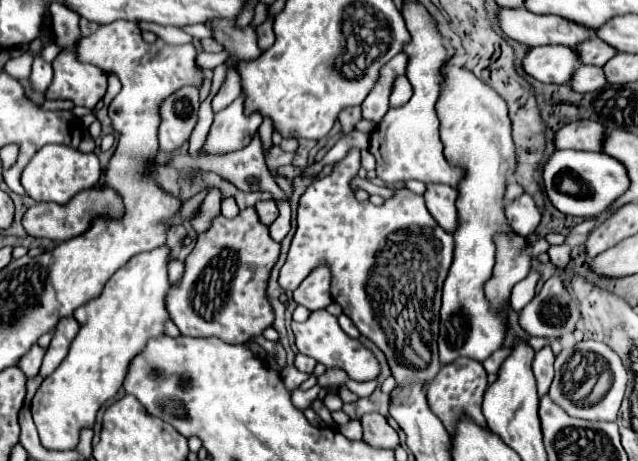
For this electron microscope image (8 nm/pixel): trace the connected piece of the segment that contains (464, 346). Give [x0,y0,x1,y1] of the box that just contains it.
[437,64,515,366]

